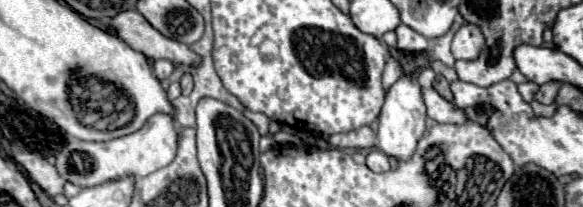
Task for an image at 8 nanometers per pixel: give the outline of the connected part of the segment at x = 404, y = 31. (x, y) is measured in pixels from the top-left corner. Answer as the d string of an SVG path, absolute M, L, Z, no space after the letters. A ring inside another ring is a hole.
M400 24L396 28L396 36L398 36L398 50L400 52L410 52L410 54L418 54L418 52L426 52L428 50L428 40L418 34L416 30Z

